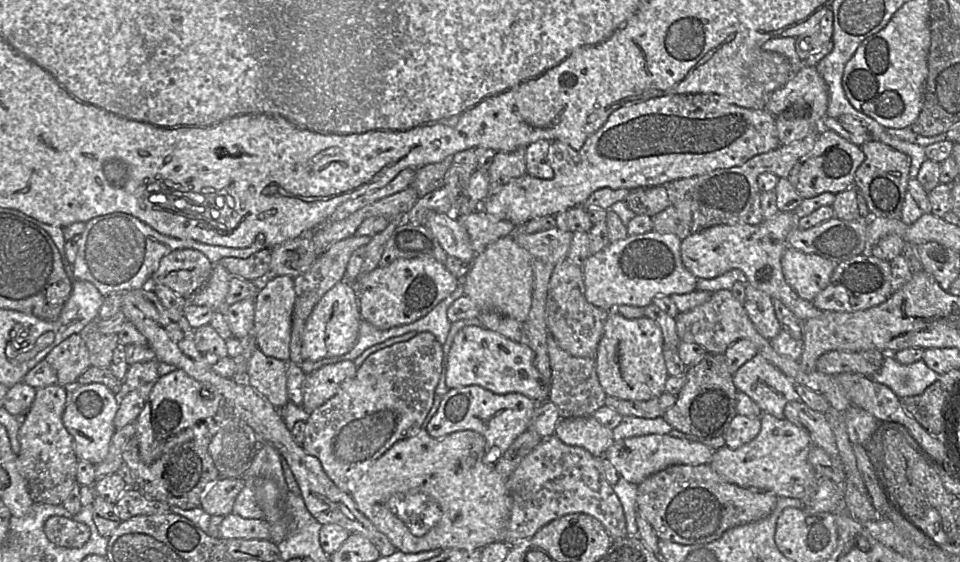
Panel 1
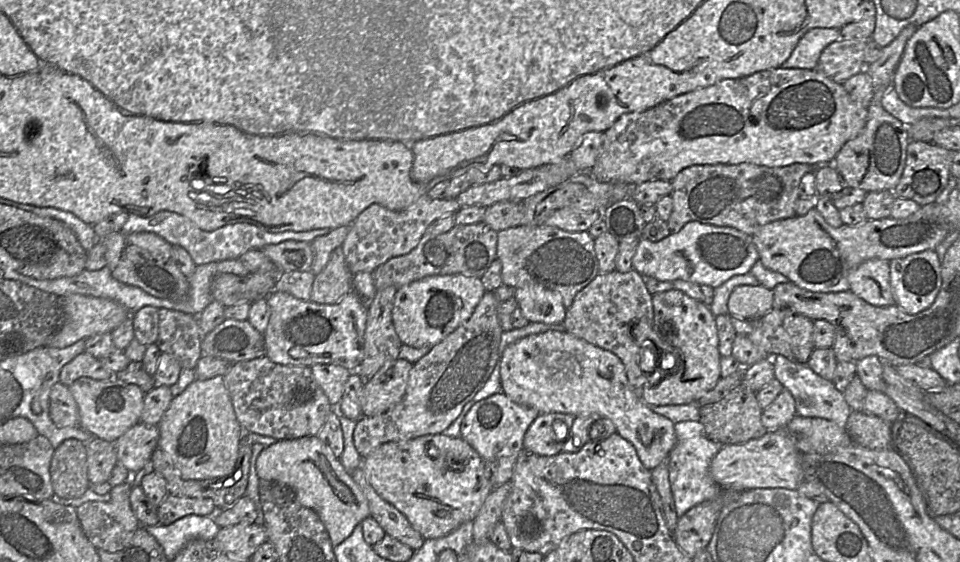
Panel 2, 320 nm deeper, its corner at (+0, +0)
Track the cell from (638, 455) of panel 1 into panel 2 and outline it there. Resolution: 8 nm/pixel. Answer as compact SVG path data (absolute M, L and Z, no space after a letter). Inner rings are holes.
M547 331L532 334L504 348L499 362L502 393L513 401L537 409L540 414L564 413L573 416L599 415L610 419L616 433L636 449L642 464L649 470L658 467L677 443L675 424L665 416L655 413L630 385L625 366L614 353L599 348L568 332Z

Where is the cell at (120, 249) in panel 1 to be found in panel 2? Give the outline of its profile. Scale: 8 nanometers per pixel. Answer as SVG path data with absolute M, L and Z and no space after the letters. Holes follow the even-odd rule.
M159 211L149 217L129 214L127 221L120 231L126 234L137 232L155 233L169 244L184 248L190 254L196 265L204 265L211 262L239 259L242 254L250 250L259 250L267 245L278 244L288 240L306 241L310 243L317 237L327 234L330 230L331 229L315 229L273 233L262 230L254 224L238 222L225 225L213 231L204 231L185 216L171 211Z

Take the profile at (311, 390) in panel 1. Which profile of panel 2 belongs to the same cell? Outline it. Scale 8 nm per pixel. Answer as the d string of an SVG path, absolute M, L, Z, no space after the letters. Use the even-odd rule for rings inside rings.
M403 359L389 361L366 380L360 398L363 417L382 414L402 400L412 366Z

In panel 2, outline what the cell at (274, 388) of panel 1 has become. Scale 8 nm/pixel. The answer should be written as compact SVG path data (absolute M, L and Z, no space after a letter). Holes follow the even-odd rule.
M318 364L310 367L315 381L325 392L330 404L337 406L344 395L352 371L334 364Z

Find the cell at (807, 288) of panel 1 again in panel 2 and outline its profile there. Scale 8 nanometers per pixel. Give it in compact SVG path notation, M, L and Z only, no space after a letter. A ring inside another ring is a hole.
M870 259L853 269L847 279L849 290L867 303L878 306L895 304L890 285L888 260Z

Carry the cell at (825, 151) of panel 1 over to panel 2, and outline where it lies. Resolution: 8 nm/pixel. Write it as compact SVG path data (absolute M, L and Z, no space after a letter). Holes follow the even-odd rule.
M874 95L867 106L867 119L862 131L847 141L832 164L847 187L868 192L892 191L905 168L907 147L911 141L908 126L889 114L880 103L874 103Z

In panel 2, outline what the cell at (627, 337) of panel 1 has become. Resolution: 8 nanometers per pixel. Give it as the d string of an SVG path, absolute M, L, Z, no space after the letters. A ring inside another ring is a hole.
M667 290L652 294L654 330L660 338L660 349L677 350L683 361L671 377L660 380L652 387L639 391L649 406L684 405L696 402L713 389L721 378L719 338L716 316L708 305L697 301L680 290Z

